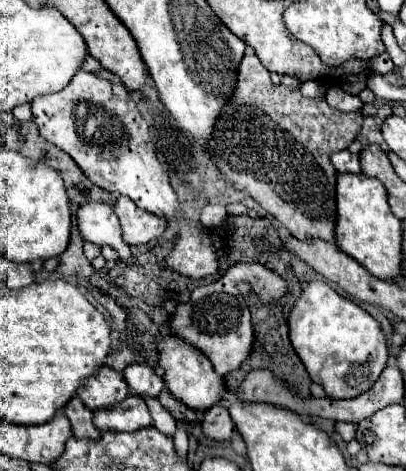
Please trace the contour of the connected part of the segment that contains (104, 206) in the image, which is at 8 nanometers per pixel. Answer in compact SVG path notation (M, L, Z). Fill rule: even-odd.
M91 201L79 207L77 211L77 223L79 223L79 231L81 237L85 241L91 241L95 245L111 245L115 251L127 251L129 255L129 247L123 243L121 239L121 227L119 227L119 219L113 213L113 203L103 203L103 201Z

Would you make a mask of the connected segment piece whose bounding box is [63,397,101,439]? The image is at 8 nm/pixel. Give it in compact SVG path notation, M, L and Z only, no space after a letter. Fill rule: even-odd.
M73 397L65 405L63 413L69 417L75 437L85 437L85 439L99 439L101 437L101 431L93 425L93 413L79 399Z

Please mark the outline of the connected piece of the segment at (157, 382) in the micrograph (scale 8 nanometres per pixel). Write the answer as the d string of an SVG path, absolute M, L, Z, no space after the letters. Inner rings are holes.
M129 365L123 371L123 377L129 385L129 393L137 397L157 397L163 389L163 379L159 379L155 371L147 365Z

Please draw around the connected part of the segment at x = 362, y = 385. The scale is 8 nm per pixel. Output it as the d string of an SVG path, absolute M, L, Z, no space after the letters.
M309 281L303 285L299 299L289 313L289 337L295 353L303 361L313 383L319 383L331 399L353 399L369 391L387 367L387 339L381 325L359 305L347 301L325 281Z

